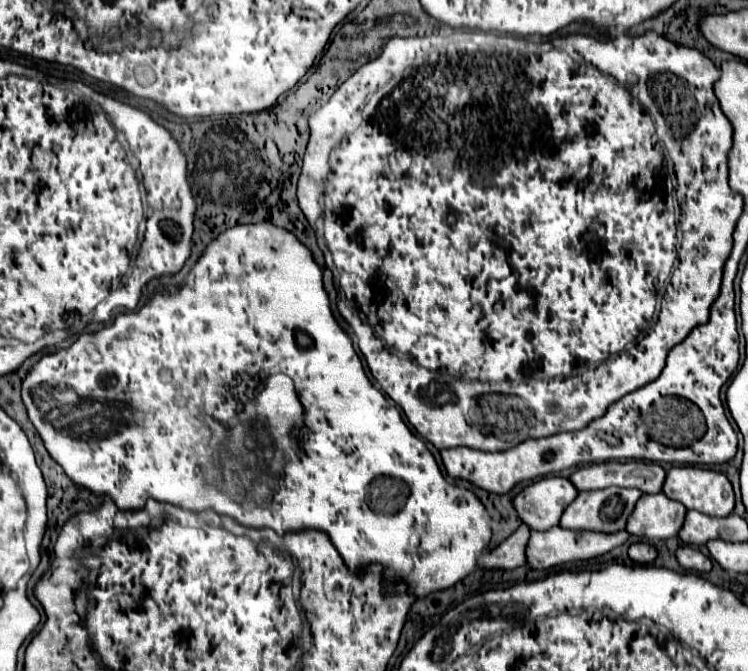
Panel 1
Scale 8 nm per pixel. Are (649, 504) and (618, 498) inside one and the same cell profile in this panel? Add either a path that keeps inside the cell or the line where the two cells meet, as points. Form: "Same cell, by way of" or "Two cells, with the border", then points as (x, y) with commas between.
Two cells, with the border (625, 530), (626, 523), (632, 511), (634, 511), (638, 499), (641, 499), (643, 494)

